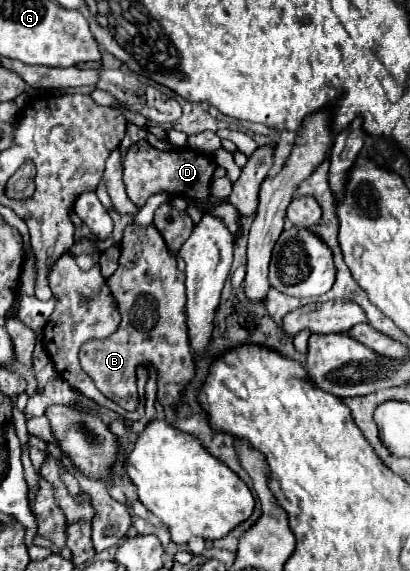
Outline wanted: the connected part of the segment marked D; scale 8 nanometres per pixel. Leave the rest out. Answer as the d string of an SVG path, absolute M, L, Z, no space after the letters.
M140 140L130 146L126 160L124 160L124 184L126 184L128 198L138 208L142 208L154 192L162 192L162 190L180 194L180 196L188 196L188 198L206 200L210 196L210 182L212 182L212 174L216 170L214 162L216 160L210 154L202 154L202 152L188 150L188 148L160 152L160 150L152 148L146 140Z

